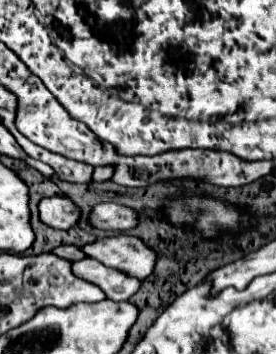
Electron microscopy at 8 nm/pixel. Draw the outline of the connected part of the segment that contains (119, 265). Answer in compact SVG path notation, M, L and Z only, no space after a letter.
M114 234L80 246L80 250L88 258L94 258L108 268L120 270L138 280L148 278L150 270L154 270L154 252L136 236Z

